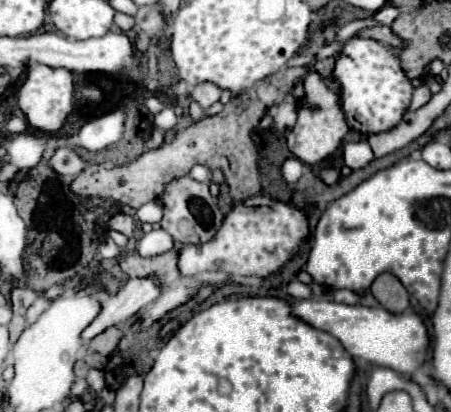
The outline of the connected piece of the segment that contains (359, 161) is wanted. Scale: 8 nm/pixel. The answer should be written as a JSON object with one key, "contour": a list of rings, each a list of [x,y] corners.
{"contour":[[[366,140],[343,145],[343,161],[349,169],[361,169],[373,159],[373,151]]]}

